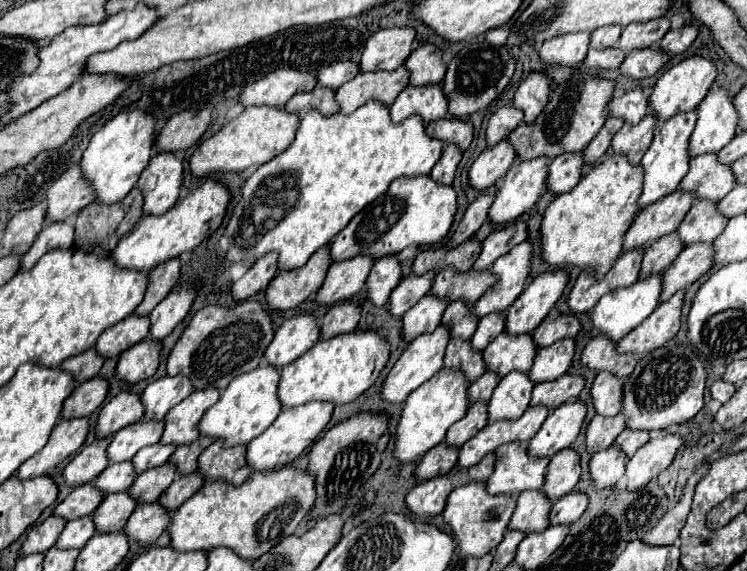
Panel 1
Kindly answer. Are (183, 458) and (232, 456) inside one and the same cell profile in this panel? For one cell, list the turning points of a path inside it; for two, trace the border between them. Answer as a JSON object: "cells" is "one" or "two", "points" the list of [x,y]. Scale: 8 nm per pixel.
{"cells":"two","points":[[198,470],[198,459],[200,458],[200,455],[204,452],[204,449],[207,449],[212,443],[214,443],[215,440]]}

